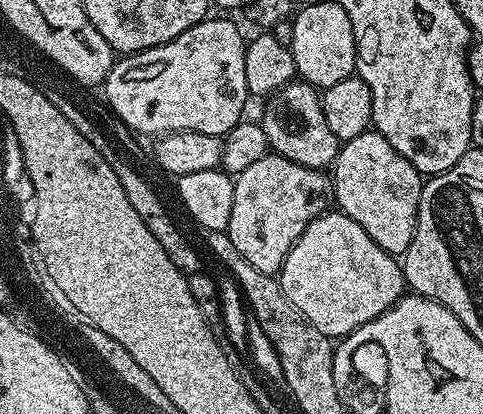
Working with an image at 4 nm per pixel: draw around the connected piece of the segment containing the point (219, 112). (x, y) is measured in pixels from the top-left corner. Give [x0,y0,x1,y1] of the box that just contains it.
[104,17,250,137]

